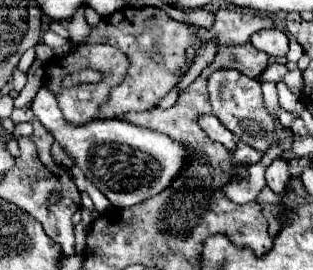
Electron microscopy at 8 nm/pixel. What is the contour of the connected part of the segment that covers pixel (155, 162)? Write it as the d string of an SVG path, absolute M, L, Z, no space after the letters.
M48 88L38 90L36 98L30 104L30 110L60 144L66 156L74 160L74 164L84 172L84 176L92 184L96 184L98 190L116 208L134 206L168 188L192 154L186 146L172 142L160 132L146 130L118 118L90 120L86 124L74 126L72 122L66 122L56 104L56 96Z

